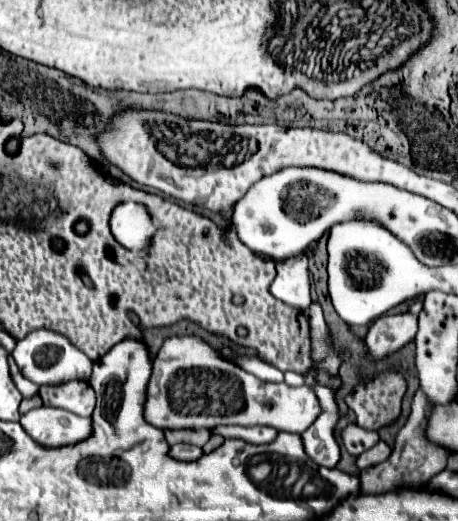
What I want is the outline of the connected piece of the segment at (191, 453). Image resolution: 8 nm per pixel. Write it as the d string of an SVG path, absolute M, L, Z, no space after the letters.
M174 444L170 446L169 456L176 460L198 460L202 454L202 448L192 446L192 444Z

